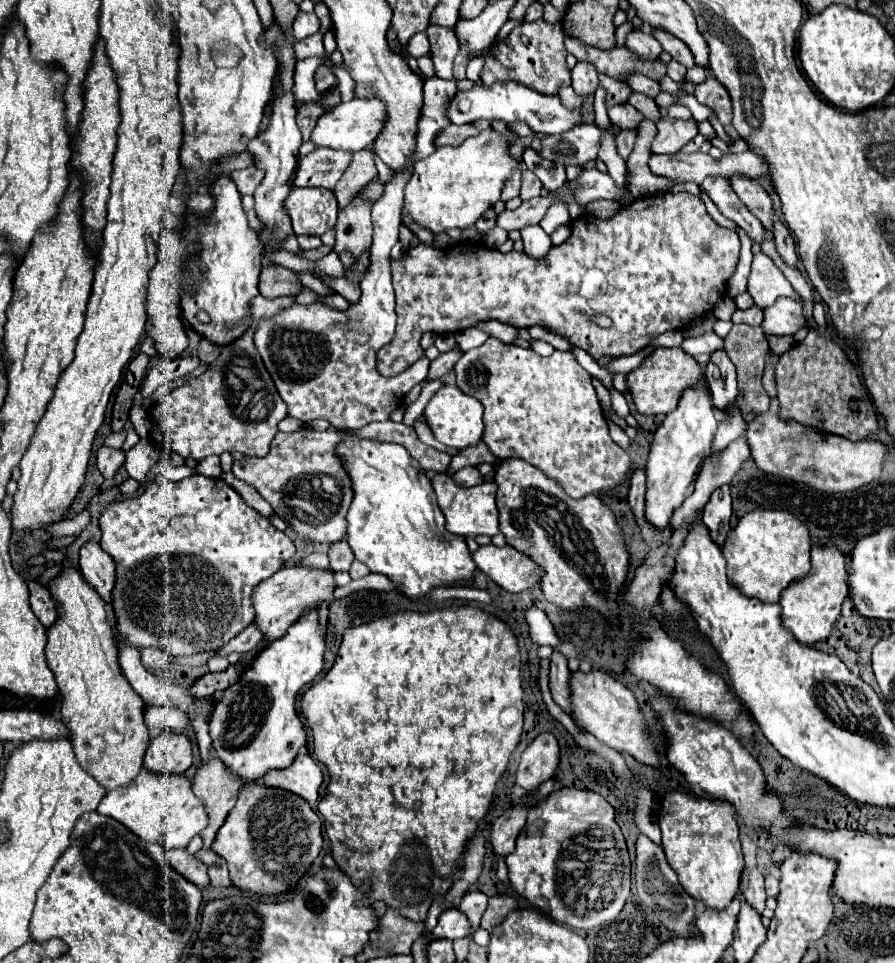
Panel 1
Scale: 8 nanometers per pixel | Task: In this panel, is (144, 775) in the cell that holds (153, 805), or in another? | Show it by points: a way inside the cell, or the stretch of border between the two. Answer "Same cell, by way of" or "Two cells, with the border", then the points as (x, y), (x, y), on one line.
Same cell, by way of (149, 790)

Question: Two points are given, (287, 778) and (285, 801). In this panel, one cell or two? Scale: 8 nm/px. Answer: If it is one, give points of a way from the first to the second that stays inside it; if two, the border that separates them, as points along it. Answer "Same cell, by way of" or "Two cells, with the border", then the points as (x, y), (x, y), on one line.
Two cells, with the border (262, 781), (267, 786), (282, 788), (302, 796), (312, 807), (317, 808)

